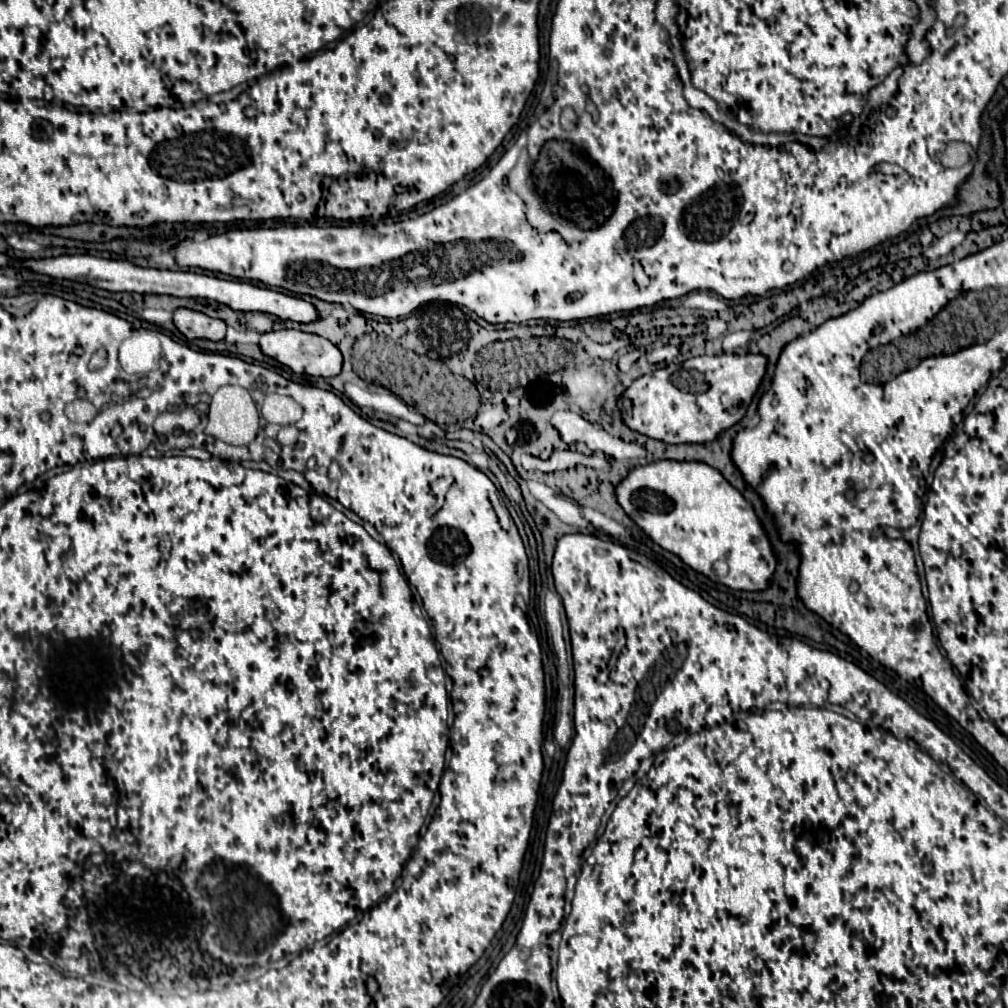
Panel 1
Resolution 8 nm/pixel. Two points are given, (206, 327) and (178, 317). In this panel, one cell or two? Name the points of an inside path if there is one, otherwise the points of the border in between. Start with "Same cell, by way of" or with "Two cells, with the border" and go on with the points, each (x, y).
Same cell, by way of (193, 315)

